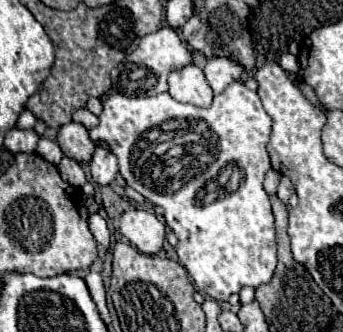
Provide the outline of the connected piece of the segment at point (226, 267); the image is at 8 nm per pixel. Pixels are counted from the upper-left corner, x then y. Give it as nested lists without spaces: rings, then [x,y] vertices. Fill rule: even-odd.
[[[239,80],[217,94],[209,108],[177,102],[167,92],[145,98],[113,94],[103,102],[99,124],[89,130],[93,142],[107,144],[119,158],[119,172],[127,186],[165,210],[165,222],[179,238],[179,244],[175,246],[179,262],[187,268],[195,288],[215,300],[229,300],[231,294],[245,286],[257,288],[267,284],[277,266],[273,212],[269,196],[263,190],[263,178],[271,168],[265,150],[269,134],[271,118],[265,112],[259,94]]]

